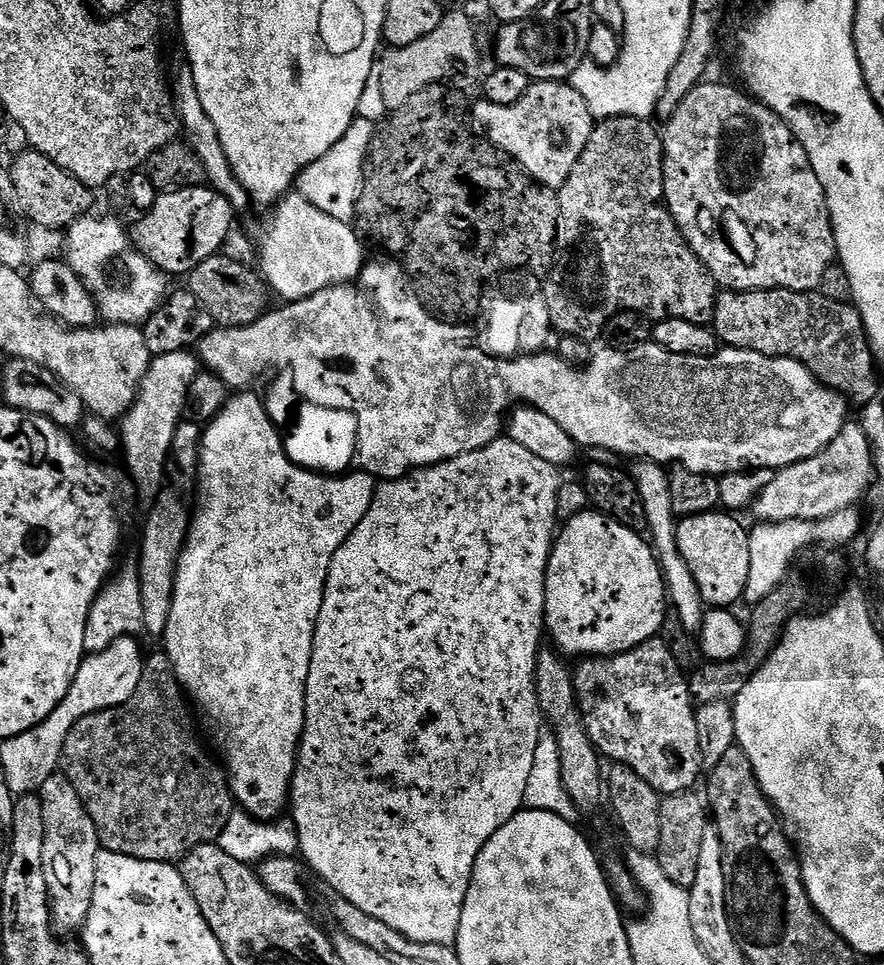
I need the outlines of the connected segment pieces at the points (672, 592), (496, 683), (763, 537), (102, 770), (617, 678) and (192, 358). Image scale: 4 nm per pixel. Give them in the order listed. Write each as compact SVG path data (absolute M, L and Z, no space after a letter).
M638 460L631 465L630 475L638 486L638 494L642 498L642 506L646 506L647 531L652 532L650 543L655 551L656 559L660 562L660 571L664 574L664 587L670 608L676 611L676 620L692 634L699 633L706 605L698 594L698 582L694 582L694 574L690 574L690 566L682 558L676 541L676 526L678 518L674 514L674 506L670 506L669 473L665 465L656 464L653 460Z
M501 438L490 442L482 450L474 450L470 454L462 454L458 458L443 460L441 464L431 464L429 468L417 468L415 472L408 473L400 480L386 480L377 487L370 510L362 522L342 542L338 554L334 554L334 562L330 562L330 574L324 591L322 610L318 614L318 622L314 630L314 650L310 658L310 674L306 678L306 718L304 719L304 733L300 739L300 752L296 755L296 769L292 779L290 793L290 818L297 824L300 835L299 855L303 863L313 872L324 876L324 880L336 891L335 895L346 902L354 902L354 906L367 908L373 918L378 922L386 922L390 930L398 930L398 934L406 934L415 940L429 940L435 944L455 945L458 934L458 922L462 922L462 906L466 902L466 890L470 890L470 878L474 874L474 862L478 862L478 854L490 842L490 838L514 814L518 814L525 807L524 795L526 782L530 782L530 770L534 770L534 750L538 750L538 738L542 731L542 713L538 694L536 693L536 659L540 657L542 645L540 639L545 639L546 625L544 622L544 603L546 602L546 570L548 559L552 553L552 542L558 532L556 518L556 495L562 483L557 465L542 462L542 458L530 454L523 446L518 446L510 438Z
M856 508L830 514L824 520L787 520L777 524L757 523L748 533L750 538L750 578L746 578L744 600L749 605L762 602L788 575L788 569L801 552L809 551L813 545L840 546L848 544L860 532L860 516Z
M157 650L153 656L149 655L145 659L142 682L138 682L138 690L134 690L134 694L130 694L130 698L126 698L126 702L122 702L113 708L90 714L86 718L82 718L70 730L70 734L64 743L62 774L70 782L70 786L74 786L74 790L78 790L78 798L82 798L82 806L90 814L90 818L98 830L100 847L103 851L138 858L142 862L162 862L163 864L179 862L198 846L217 843L219 835L222 834L222 830L226 827L226 822L234 819L234 812L232 812L232 808L234 809L234 797L232 786L228 782L228 773L215 759L212 761L208 757L208 752L204 749L204 744L200 741L199 734L196 733L196 724L192 721L192 716L194 717L193 709L186 699L184 688L178 682L176 671L167 652Z
M653 638L642 642L629 652L616 656L584 658L575 665L572 684L576 688L576 705L584 717L596 751L609 761L625 764L638 778L642 778L660 793L661 797L679 792L691 792L697 787L696 779L702 776L702 761L698 746L697 705L688 689L688 676L680 669L676 656L660 641Z
M191 351L154 356L146 370L146 378L142 378L142 386L138 390L134 406L119 421L118 431L120 433L124 464L128 467L128 472L132 475L132 480L136 483L136 488L140 491L141 498L148 500L147 502L155 501L160 493L165 491L164 467L167 464L169 467L174 434L178 430L178 426L181 424L182 417L188 407L190 382L194 382L194 378L201 370L202 365L199 359Z

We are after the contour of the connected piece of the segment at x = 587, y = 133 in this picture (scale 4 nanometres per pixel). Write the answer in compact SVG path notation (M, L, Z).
M538 80L529 83L526 94L514 106L498 106L480 98L474 103L475 121L479 130L492 133L497 144L516 152L520 160L528 163L536 183L559 190L570 178L570 170L582 158L582 150L592 137L594 117L586 106L586 99L578 90L562 80Z

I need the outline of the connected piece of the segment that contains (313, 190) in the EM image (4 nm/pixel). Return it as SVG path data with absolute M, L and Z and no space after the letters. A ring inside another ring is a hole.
M355 119L352 121L350 130L318 158L310 166L300 171L298 191L304 195L310 206L316 206L322 210L322 214L330 214L330 218L336 218L346 224L352 224L356 218L356 207L360 191L364 185L364 163L368 160L368 151L372 140L376 137L377 125L368 120Z

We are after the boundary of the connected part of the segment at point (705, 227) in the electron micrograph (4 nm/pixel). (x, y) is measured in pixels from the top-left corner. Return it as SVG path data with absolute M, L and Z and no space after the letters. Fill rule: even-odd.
M702 82L690 94L686 94L686 102L678 106L678 110L666 122L664 137L664 203L674 222L680 227L686 238L688 247L698 254L717 285L724 290L738 292L754 292L766 288L788 288L792 292L815 293L822 282L822 274L837 259L836 235L832 229L832 217L828 214L828 199L822 190L822 182L818 182L818 174L810 166L810 158L806 150L796 141L796 136L788 128L788 123L778 114L774 114L765 104L751 95L739 92L728 84L708 84Z

